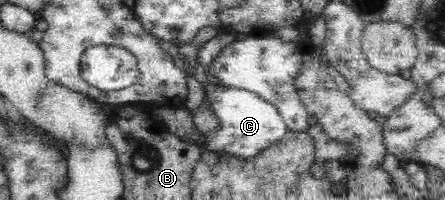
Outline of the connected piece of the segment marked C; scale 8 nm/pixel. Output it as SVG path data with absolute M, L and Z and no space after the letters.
M214 83L206 87L206 97L221 122L218 130L204 134L199 146L202 150L219 151L235 155L240 161L254 158L272 143L279 141L288 130L277 108L259 95L239 88L217 87Z

